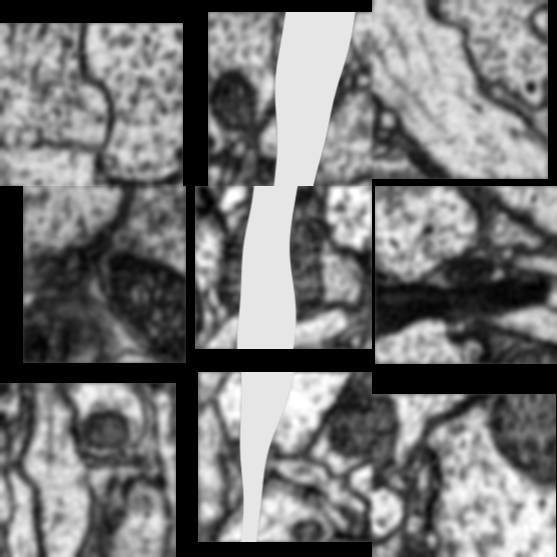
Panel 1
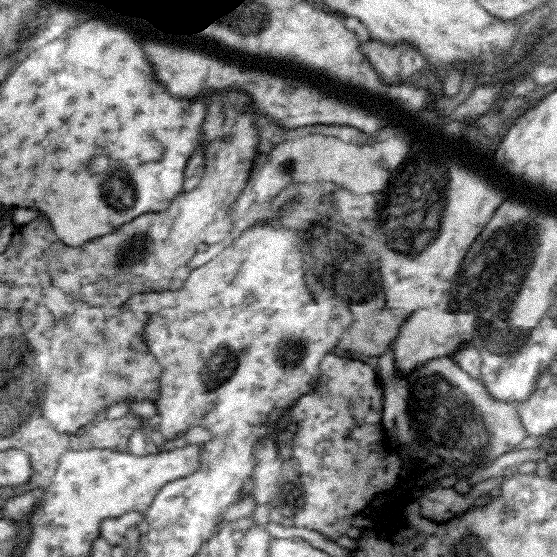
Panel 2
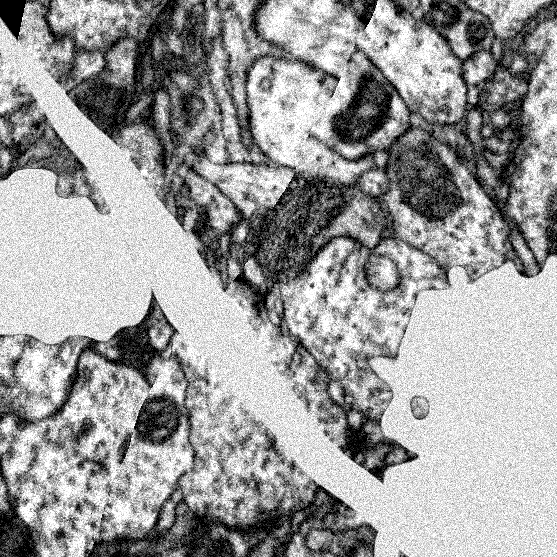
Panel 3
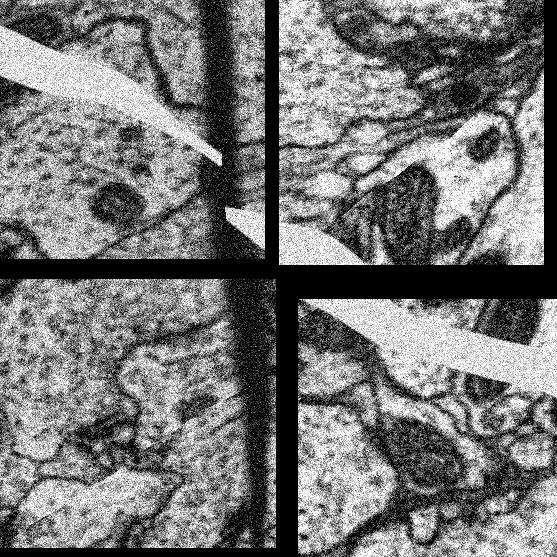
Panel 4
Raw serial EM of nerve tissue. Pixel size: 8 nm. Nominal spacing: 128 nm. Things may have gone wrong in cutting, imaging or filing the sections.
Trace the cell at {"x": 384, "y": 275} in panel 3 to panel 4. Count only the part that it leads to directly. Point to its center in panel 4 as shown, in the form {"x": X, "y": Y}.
{"x": 341, "y": 478}

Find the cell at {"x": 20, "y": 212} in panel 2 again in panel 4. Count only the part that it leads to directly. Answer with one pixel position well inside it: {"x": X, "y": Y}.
{"x": 8, "y": 240}

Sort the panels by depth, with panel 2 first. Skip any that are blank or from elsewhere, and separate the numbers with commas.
2, 4, 3, 1

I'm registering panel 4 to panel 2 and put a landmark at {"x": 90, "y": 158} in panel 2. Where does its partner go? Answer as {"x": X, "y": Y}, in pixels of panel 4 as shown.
{"x": 90, "y": 175}

